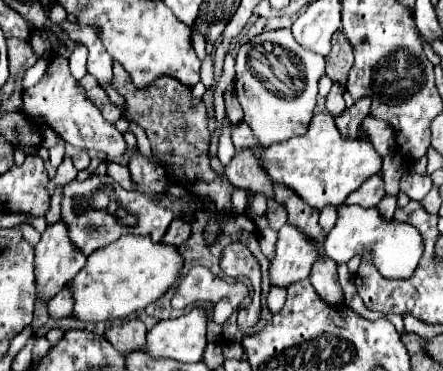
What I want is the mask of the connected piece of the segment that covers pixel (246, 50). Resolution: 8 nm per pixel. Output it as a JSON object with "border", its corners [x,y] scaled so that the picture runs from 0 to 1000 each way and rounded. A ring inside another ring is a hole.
{"border":[[[659,105],[655,137],[673,159],[682,159],[682,170],[695,170],[695,181],[688,181],[691,235],[682,256],[659,261],[659,267],[641,267],[641,261],[614,256],[614,245],[600,245],[600,235],[591,235],[582,208],[573,197],[564,197],[564,181],[560,181],[564,132],[569,132],[569,116],[560,111],[555,121],[542,127],[537,154],[533,154],[533,256],[537,256],[537,272],[542,272],[546,299],[551,299],[551,326],[569,348],[569,358],[582,375],[587,396],[609,396],[619,385],[650,380],[655,369],[686,364],[686,353],[695,348],[695,332],[704,321],[709,283],[713,283],[718,213],[731,202],[731,154],[693,132],[682,132],[682,124],[670,113],[664,116],[664,105]]]}

